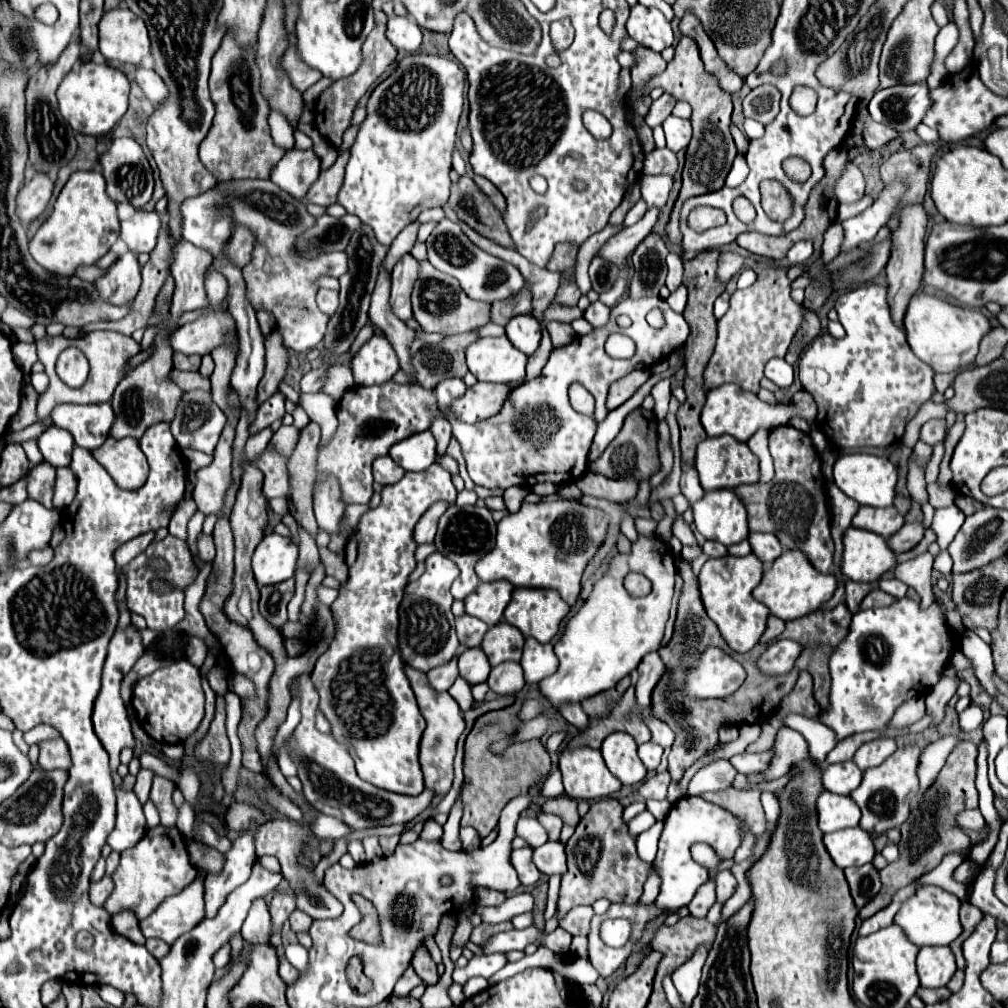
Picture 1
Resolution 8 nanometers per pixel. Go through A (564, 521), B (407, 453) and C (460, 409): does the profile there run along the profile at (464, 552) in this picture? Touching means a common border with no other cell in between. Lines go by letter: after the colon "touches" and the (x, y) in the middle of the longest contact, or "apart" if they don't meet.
A: touches (485, 554)
B: apart
C: apart

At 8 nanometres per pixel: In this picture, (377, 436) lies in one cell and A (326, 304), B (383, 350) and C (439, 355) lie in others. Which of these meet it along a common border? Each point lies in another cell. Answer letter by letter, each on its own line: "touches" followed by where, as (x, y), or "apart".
A: apart
B: touches (373, 384)
C: touches (424, 387)

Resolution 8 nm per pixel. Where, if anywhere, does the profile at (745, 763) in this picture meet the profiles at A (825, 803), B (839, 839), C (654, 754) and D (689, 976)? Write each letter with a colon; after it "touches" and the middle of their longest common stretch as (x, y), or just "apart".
A: apart
B: apart
C: apart
D: apart

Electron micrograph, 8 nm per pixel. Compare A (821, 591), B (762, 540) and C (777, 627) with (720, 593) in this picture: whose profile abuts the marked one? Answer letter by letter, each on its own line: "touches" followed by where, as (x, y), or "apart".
A: touches (755, 598)
B: touches (758, 558)
C: touches (765, 628)

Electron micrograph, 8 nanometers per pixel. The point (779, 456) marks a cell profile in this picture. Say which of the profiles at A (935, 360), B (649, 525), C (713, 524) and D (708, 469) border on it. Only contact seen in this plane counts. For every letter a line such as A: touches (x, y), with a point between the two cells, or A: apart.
A: apart
B: apart
C: touches (744, 508)
D: touches (746, 483)

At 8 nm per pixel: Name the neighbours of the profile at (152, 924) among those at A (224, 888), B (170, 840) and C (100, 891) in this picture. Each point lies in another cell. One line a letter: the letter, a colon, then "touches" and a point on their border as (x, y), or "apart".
A: touches (203, 895)
B: touches (166, 898)
C: apart

